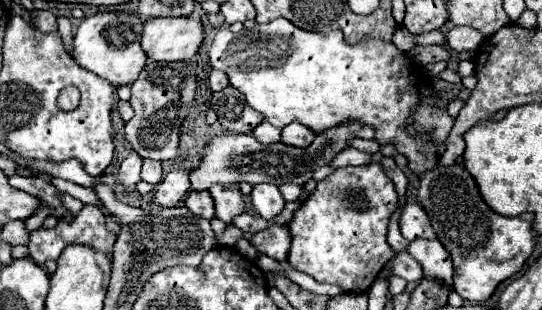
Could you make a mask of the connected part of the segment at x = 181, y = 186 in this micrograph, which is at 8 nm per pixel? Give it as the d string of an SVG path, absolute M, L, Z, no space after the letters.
M176 169L170 171L162 183L156 185L156 193L152 201L160 207L176 207L182 203L186 193L190 191L190 181L188 181L188 169Z

